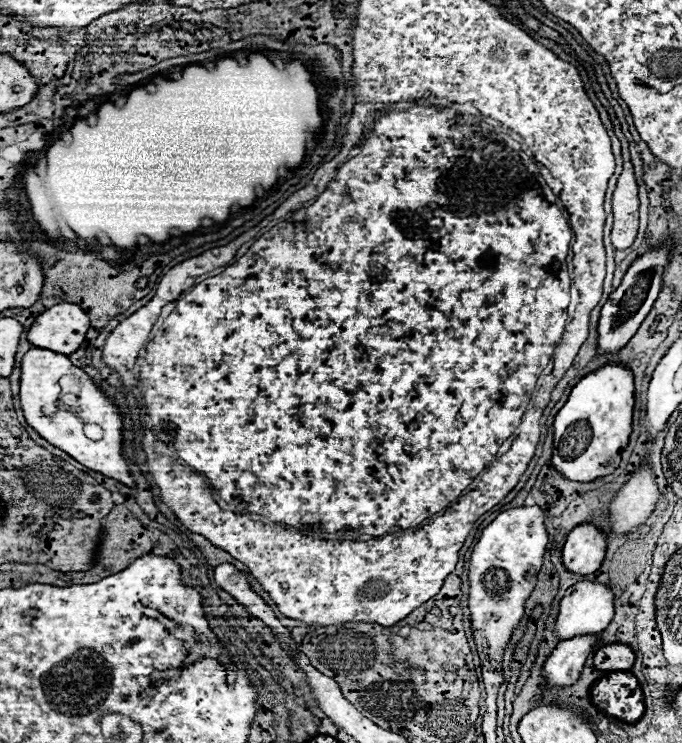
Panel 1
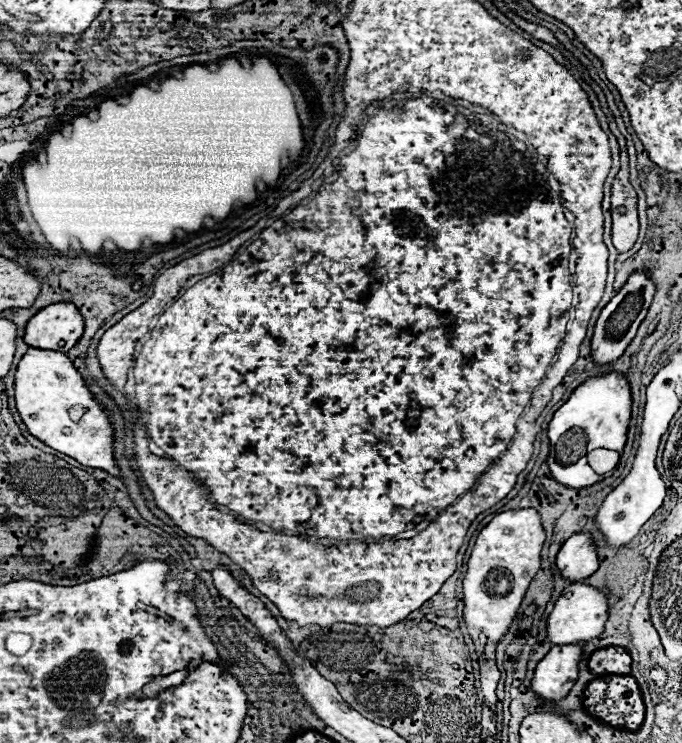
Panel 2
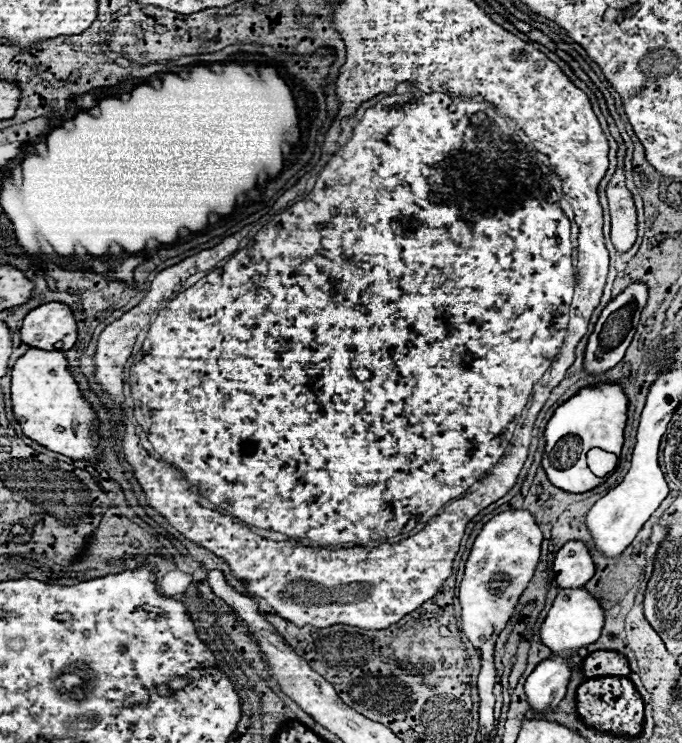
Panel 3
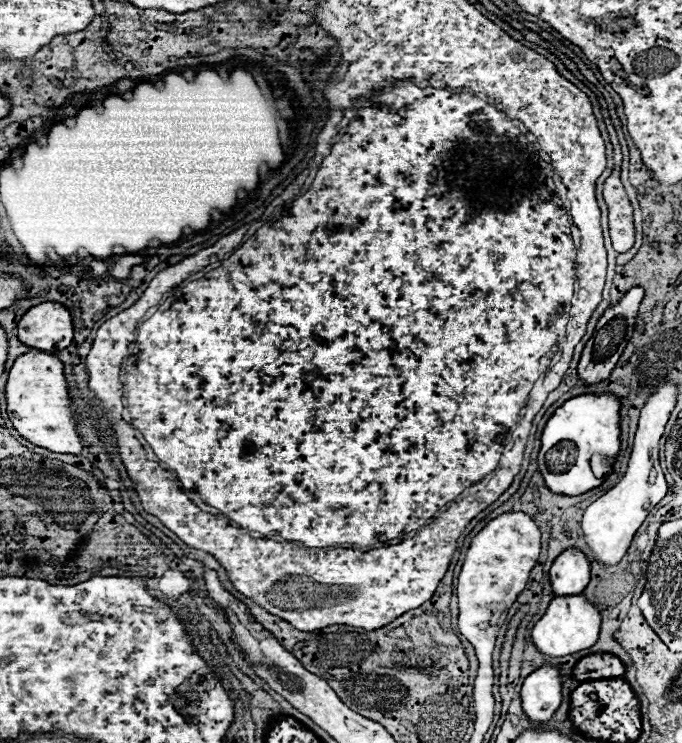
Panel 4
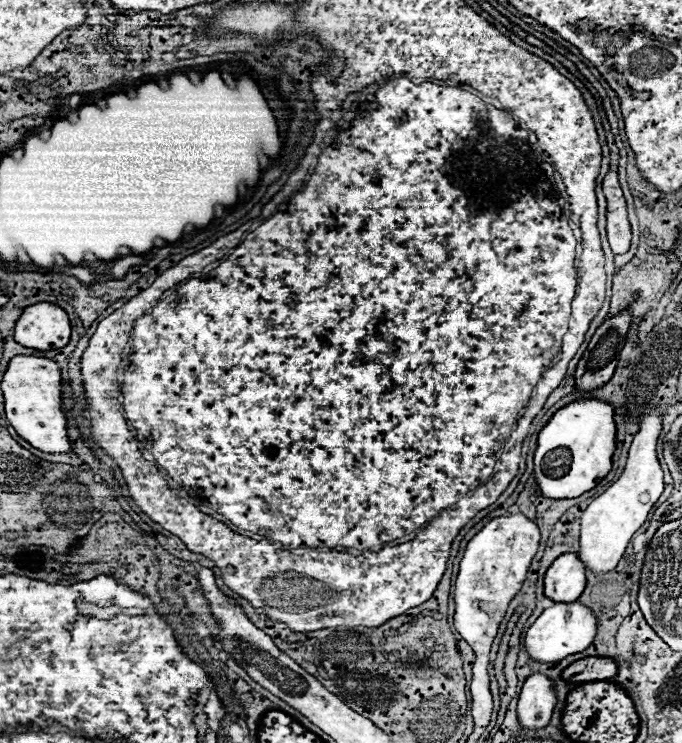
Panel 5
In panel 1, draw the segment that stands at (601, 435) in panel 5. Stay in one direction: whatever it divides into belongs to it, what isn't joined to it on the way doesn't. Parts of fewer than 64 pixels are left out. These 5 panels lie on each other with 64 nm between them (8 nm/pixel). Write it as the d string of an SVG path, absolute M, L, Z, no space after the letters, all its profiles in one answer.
M608 364L584 376L554 418L552 466L572 482L592 482L612 474L620 464L620 452L628 446L632 432L632 408L634 378L630 370L618 364Z

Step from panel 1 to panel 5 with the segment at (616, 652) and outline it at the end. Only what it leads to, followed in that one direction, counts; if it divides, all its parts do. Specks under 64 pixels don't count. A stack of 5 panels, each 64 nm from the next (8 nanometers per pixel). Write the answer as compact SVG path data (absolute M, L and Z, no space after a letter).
M584 658L572 662L568 668L562 670L560 678L566 684L584 684L592 680L606 680L616 674L616 662L610 658Z

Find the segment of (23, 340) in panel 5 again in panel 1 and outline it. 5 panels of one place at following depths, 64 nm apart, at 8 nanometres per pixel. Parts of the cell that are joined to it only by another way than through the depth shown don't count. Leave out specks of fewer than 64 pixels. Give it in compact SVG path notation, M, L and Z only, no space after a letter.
M62 302L38 314L26 338L38 348L72 354L82 346L88 328L88 316L80 306Z

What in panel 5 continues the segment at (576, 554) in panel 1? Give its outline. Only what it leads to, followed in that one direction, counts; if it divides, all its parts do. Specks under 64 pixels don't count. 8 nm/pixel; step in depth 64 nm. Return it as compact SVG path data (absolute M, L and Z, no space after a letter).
M562 554L546 572L544 596L552 602L574 602L586 586L586 574L576 554Z

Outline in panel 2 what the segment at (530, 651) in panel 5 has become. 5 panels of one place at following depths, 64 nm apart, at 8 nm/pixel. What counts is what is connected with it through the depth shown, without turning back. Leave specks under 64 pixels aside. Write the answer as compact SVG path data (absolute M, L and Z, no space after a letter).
M572 584L572 586L564 588L562 596L556 600L554 610L550 612L550 616L546 620L546 638L554 646L588 642L588 640L598 638L602 634L606 620L608 620L608 600L606 600L606 596L592 586Z

